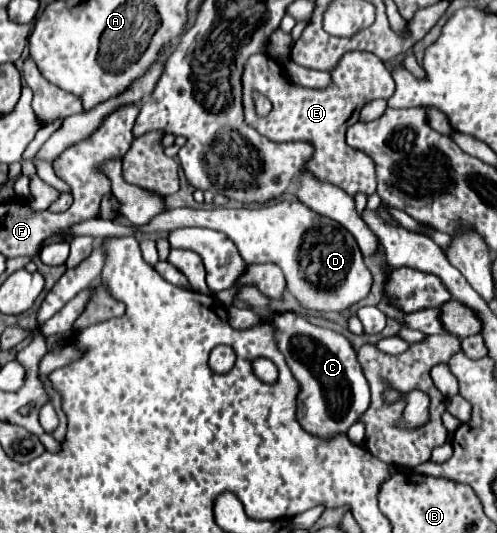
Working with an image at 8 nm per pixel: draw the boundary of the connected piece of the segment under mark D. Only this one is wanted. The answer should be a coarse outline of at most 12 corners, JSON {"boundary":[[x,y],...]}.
{"boundary":[[299,201],[175,209],[275,263],[303,307],[369,293],[351,233]]}

